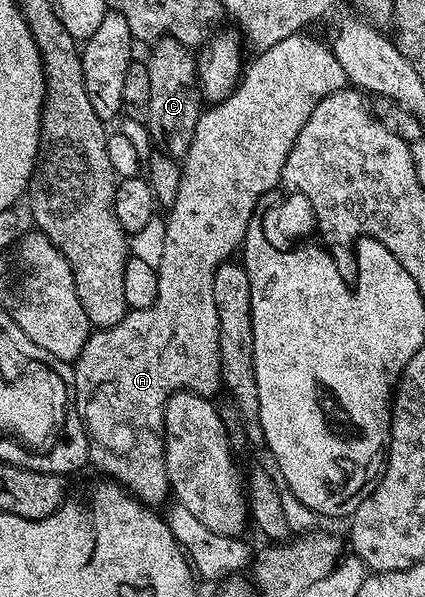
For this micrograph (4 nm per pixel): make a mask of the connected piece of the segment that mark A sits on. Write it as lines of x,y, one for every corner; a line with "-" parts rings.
299,34
284,38
282,42
275,43
264,53
255,57
252,65
243,69
242,75
235,88
224,100
213,103
201,111
198,118
198,126
194,126
194,138
190,142
188,155
183,157
180,170
180,181
178,182
178,198
172,203
171,208
166,212
165,236
162,242
162,262
156,268
158,278
158,298
149,308
134,308
129,310
118,322
109,328
101,328
89,335
86,346
80,351
79,358
74,361
74,379
76,382
76,409
80,420
84,423
84,433
88,439
88,458
91,467
96,467
97,473
103,474
107,479
114,480
124,487
124,491
135,496
141,504
149,506
160,506
164,499
169,499
170,489
168,486
168,475
166,474
166,462
164,461
164,405
169,398
181,390
196,392
200,396
209,398
215,397
216,391
221,391
222,381
220,378
220,335
218,334
218,310
214,310
214,270
219,264
225,263
232,251
239,249
244,242
244,235
250,226
250,222
257,215
261,207
260,199
267,192
272,192
281,183
280,175
286,166
286,158
302,130
306,126
306,118
314,114
314,106
322,98
334,94
339,88
348,84
346,70
337,64
332,49
327,43
315,40
308,34

